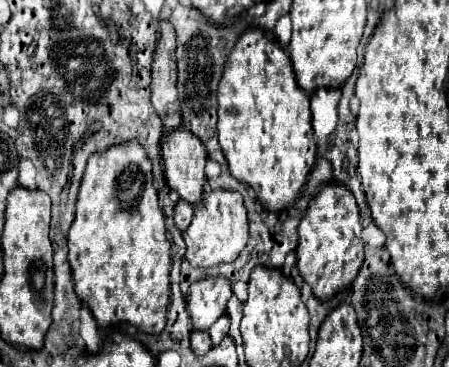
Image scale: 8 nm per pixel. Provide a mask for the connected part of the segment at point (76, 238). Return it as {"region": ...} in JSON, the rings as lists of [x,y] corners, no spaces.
{"region":[[[133,139],[119,143],[107,151],[93,153],[87,161],[79,195],[75,221],[67,235],[69,263],[73,269],[75,291],[83,303],[91,309],[99,325],[109,323],[133,323],[147,333],[161,333],[165,327],[165,307],[169,303],[169,271],[171,271],[171,243],[163,221],[163,209],[159,207],[157,189],[153,185],[151,163],[145,149]]]}

